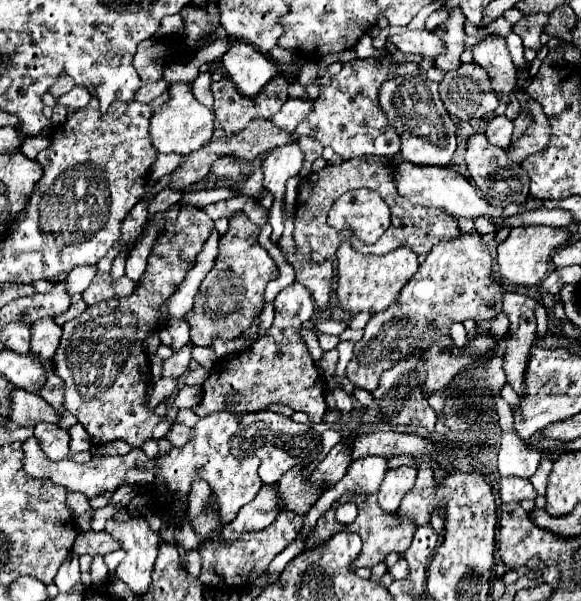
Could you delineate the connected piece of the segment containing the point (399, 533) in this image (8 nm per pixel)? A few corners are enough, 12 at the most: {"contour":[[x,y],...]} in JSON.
{"contour":[[346,494],[358,516],[344,524],[362,538],[354,568],[376,566],[390,552],[406,552],[416,524],[390,524],[378,502]]}

